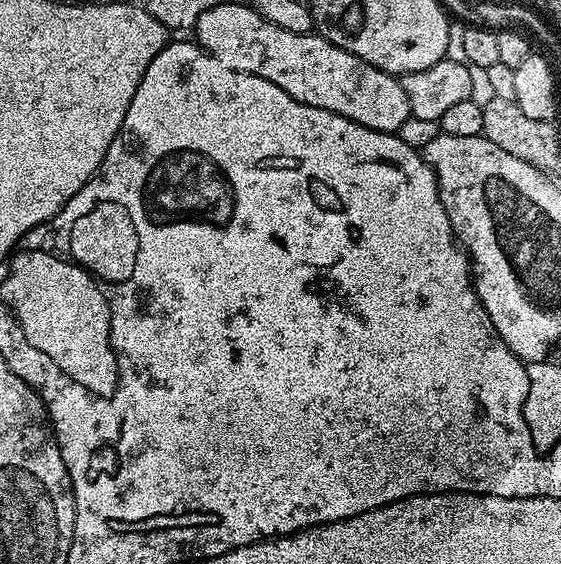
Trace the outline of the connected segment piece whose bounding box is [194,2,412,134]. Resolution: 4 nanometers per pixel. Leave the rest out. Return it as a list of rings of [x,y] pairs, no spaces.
[[[225,2],[222,6],[214,6],[206,10],[206,14],[196,19],[195,43],[205,48],[214,58],[218,58],[218,62],[225,64],[230,70],[266,78],[266,82],[274,82],[274,86],[282,86],[282,90],[286,90],[290,98],[306,106],[318,106],[322,110],[342,114],[370,130],[399,133],[402,122],[408,120],[412,111],[406,102],[406,90],[402,90],[399,79],[393,73],[378,70],[370,66],[370,62],[362,62],[362,58],[334,46],[325,36],[282,30],[282,26],[274,26],[274,22],[266,22],[266,18],[259,16],[255,8],[247,3],[244,4]]]

